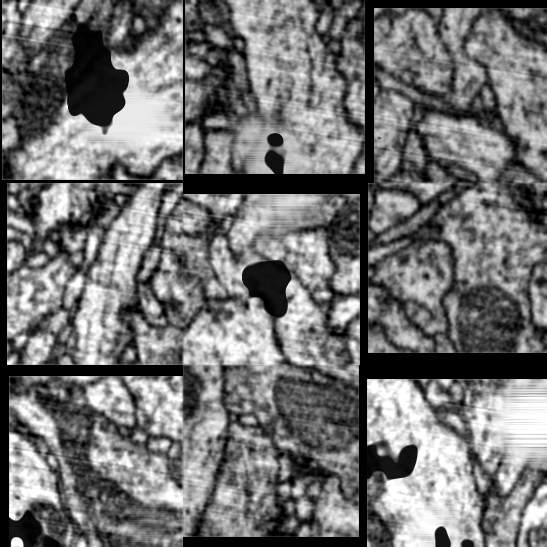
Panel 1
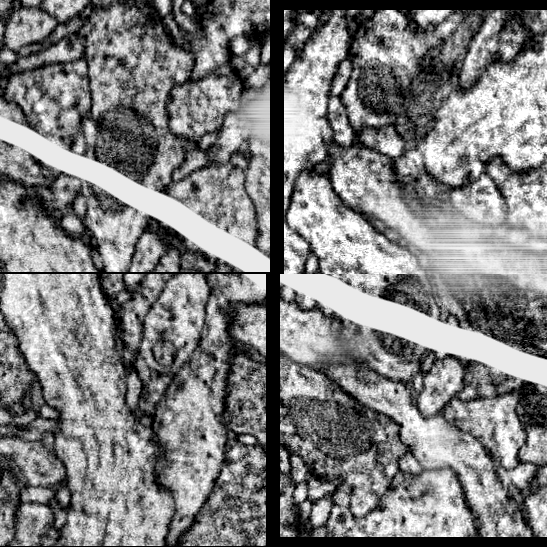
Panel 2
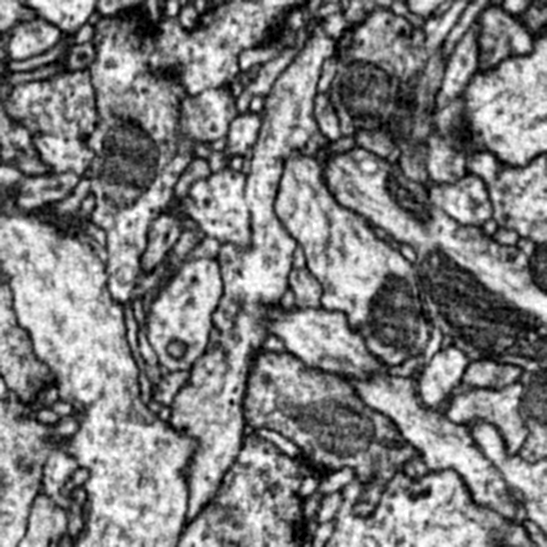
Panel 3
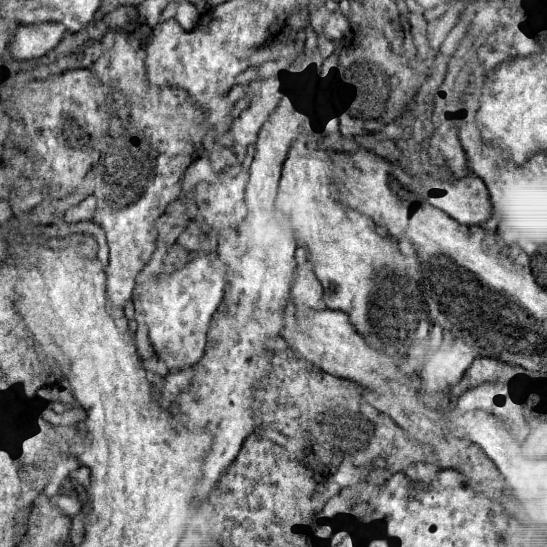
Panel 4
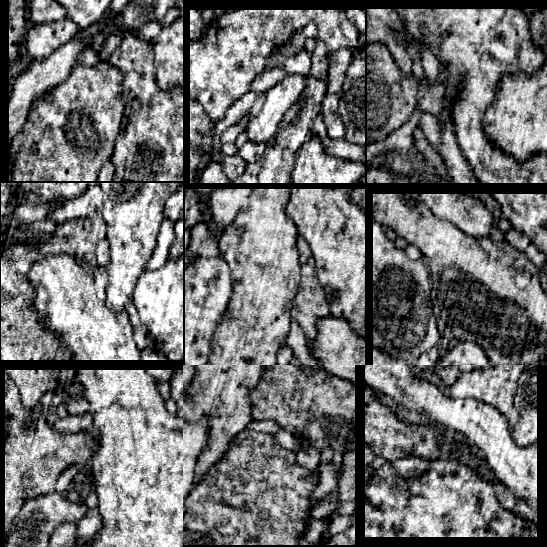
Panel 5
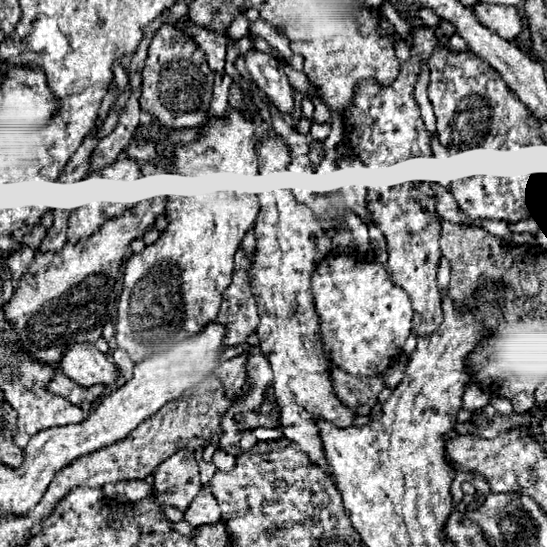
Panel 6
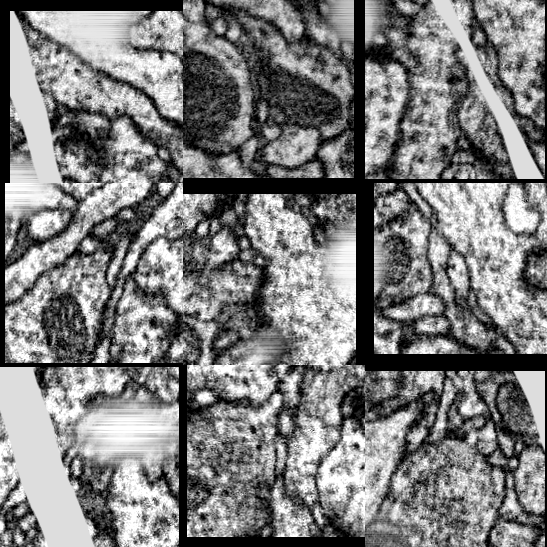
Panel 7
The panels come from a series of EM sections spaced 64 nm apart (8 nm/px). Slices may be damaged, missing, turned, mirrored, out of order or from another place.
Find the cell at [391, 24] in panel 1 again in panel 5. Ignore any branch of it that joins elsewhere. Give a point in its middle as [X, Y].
[225, 204]

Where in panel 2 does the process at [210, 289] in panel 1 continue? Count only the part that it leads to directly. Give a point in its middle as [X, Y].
[409, 464]

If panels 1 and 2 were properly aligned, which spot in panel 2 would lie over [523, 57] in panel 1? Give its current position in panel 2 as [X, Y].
[345, 232]

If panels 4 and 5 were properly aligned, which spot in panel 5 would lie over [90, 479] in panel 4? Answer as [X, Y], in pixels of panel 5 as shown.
[95, 484]

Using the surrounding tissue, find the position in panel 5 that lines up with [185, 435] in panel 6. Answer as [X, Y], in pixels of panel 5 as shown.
[350, 424]

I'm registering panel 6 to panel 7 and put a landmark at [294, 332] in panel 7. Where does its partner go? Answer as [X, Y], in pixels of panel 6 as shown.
[410, 507]

